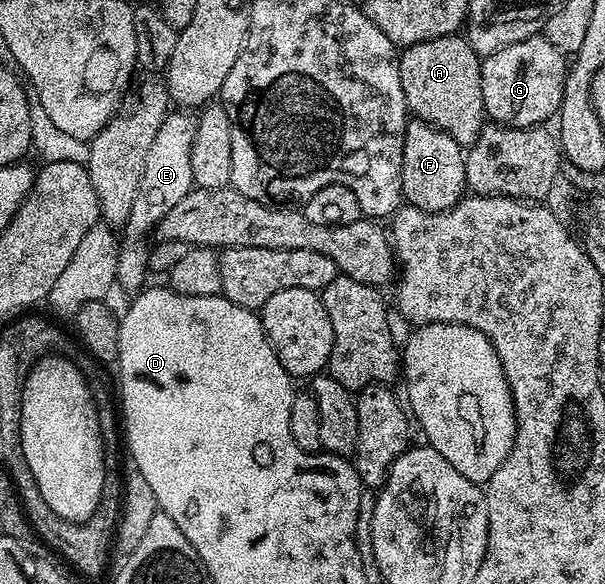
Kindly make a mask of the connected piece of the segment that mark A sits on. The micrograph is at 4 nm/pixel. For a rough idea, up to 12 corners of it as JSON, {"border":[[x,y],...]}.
{"border":[[461,33],[405,47],[407,111],[463,148],[487,121]]}

